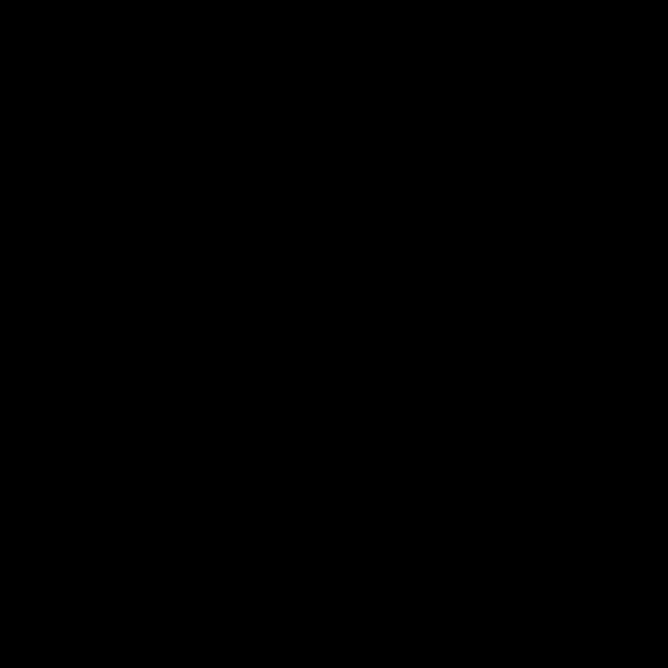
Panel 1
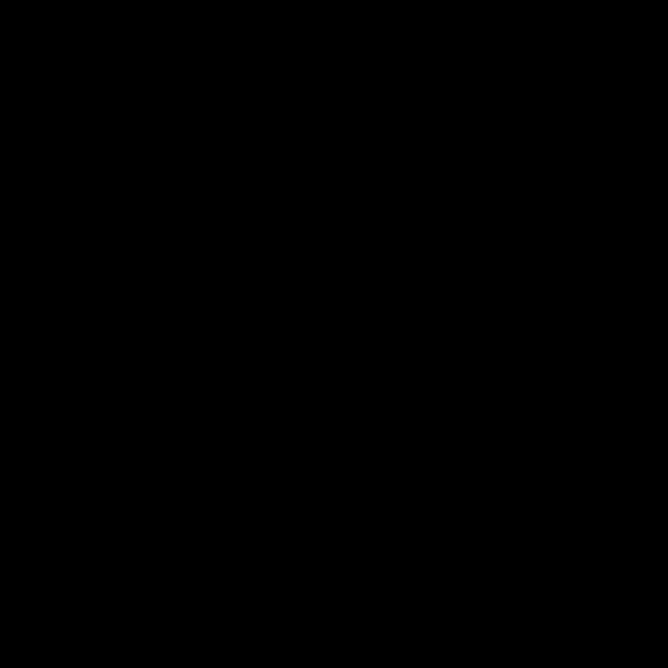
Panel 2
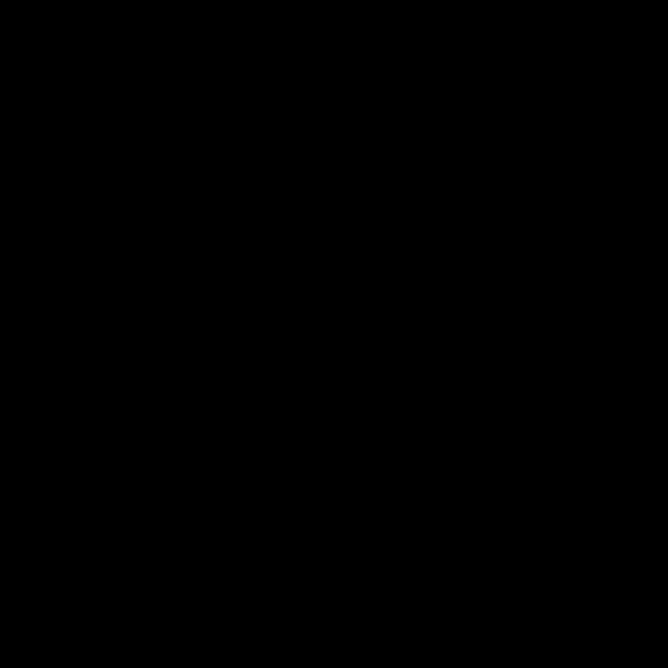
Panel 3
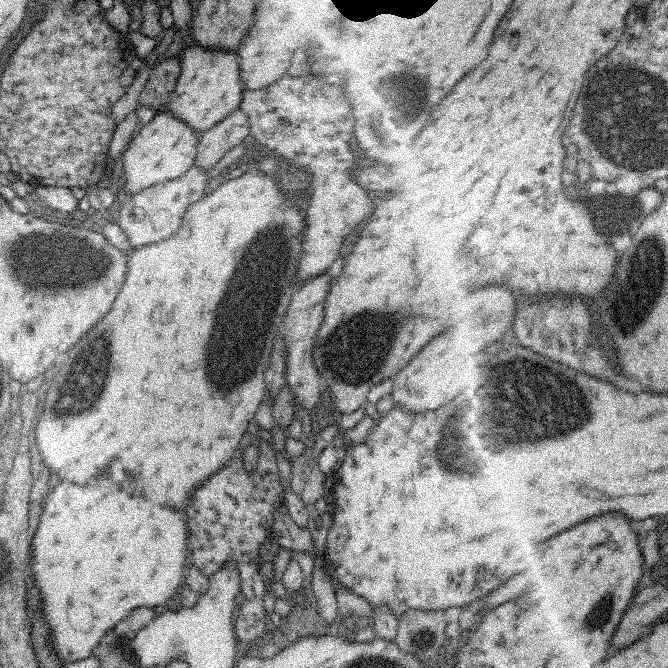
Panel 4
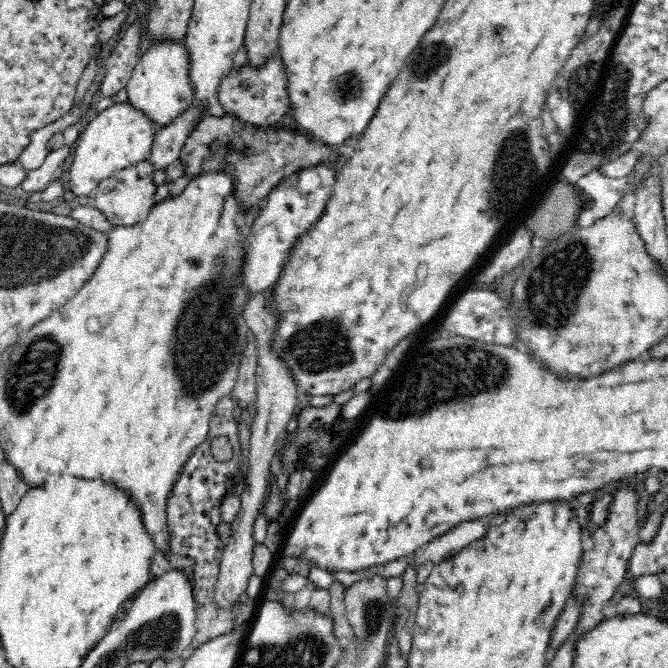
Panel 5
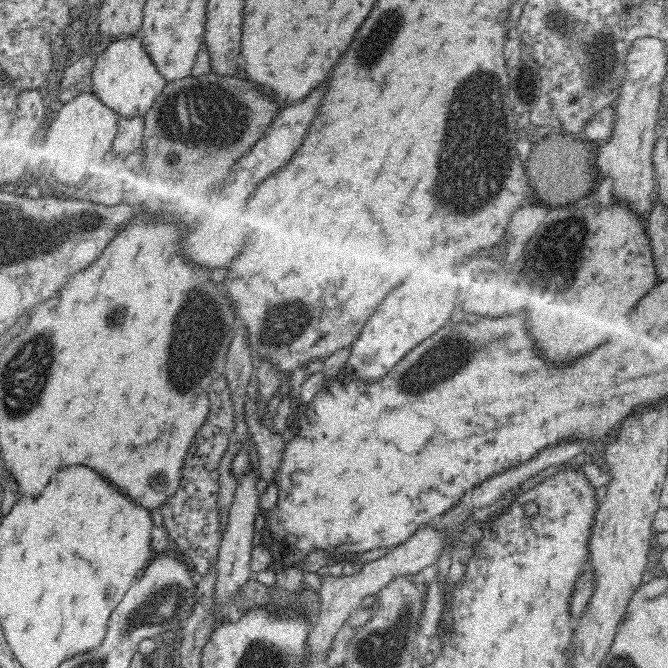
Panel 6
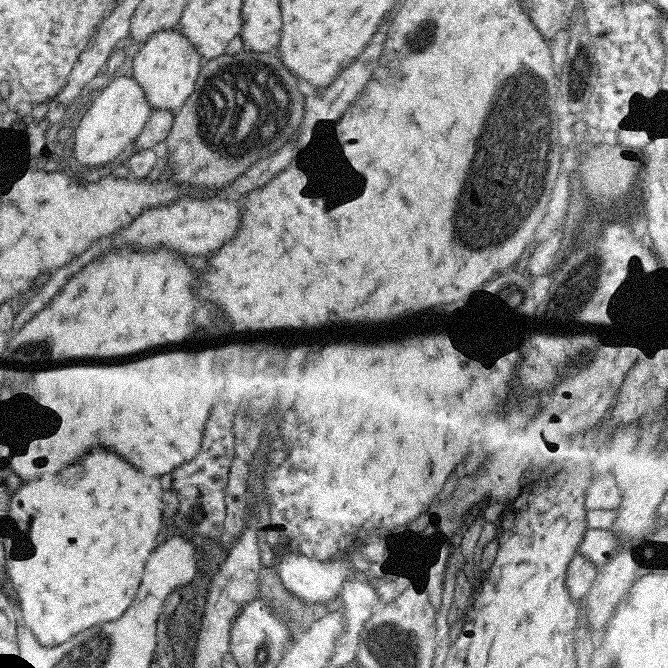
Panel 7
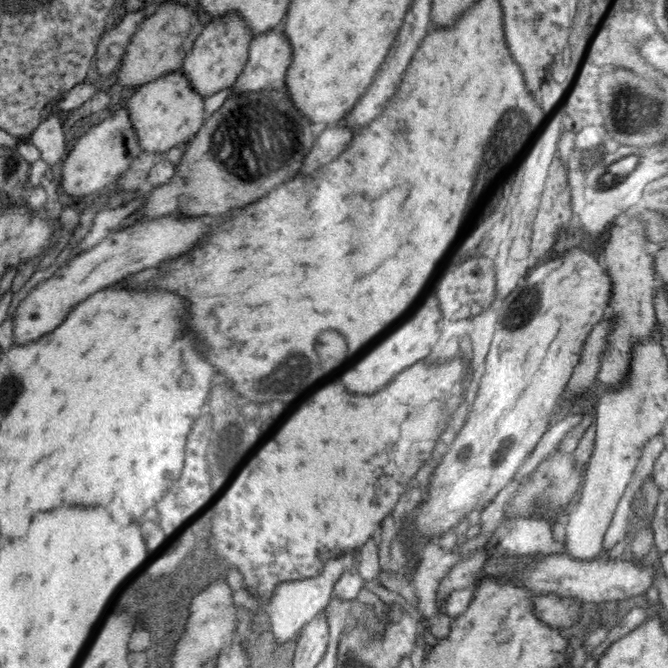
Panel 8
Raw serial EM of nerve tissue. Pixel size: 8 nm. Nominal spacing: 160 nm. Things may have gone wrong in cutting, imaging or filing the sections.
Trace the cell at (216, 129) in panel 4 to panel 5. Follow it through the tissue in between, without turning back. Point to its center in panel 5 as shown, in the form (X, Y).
(168, 143)

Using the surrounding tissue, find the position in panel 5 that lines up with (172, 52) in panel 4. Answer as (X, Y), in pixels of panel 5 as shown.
(137, 15)

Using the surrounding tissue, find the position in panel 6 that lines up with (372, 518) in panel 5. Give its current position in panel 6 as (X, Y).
(408, 492)

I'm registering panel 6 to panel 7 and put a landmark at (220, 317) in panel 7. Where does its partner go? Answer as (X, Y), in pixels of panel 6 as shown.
(205, 319)

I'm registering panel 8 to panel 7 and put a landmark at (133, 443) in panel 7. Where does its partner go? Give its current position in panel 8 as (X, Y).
(120, 470)

